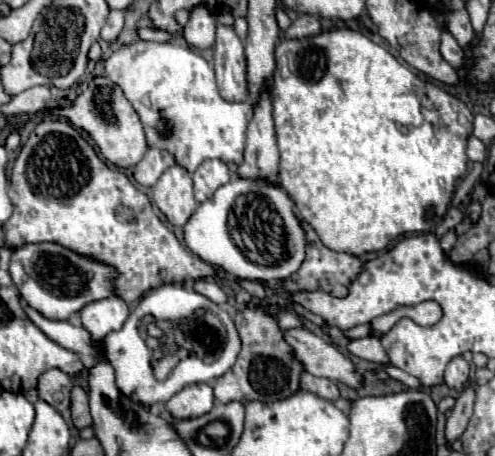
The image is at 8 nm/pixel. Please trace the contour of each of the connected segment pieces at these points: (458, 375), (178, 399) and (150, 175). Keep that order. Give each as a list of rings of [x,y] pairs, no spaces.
[[[463,356],[453,358],[445,370],[445,384],[455,390],[463,390],[467,384],[467,374],[469,374],[469,364],[463,360]]]
[[[191,384],[191,386],[185,386],[167,402],[167,410],[177,420],[199,418],[213,408],[213,402],[215,402],[215,396],[209,384]]]
[[[149,148],[145,158],[135,166],[133,170],[133,178],[137,180],[139,186],[147,186],[151,188],[153,184],[157,184],[157,180],[161,178],[161,174],[171,168],[175,164],[173,156],[165,150],[155,150],[155,148]]]

